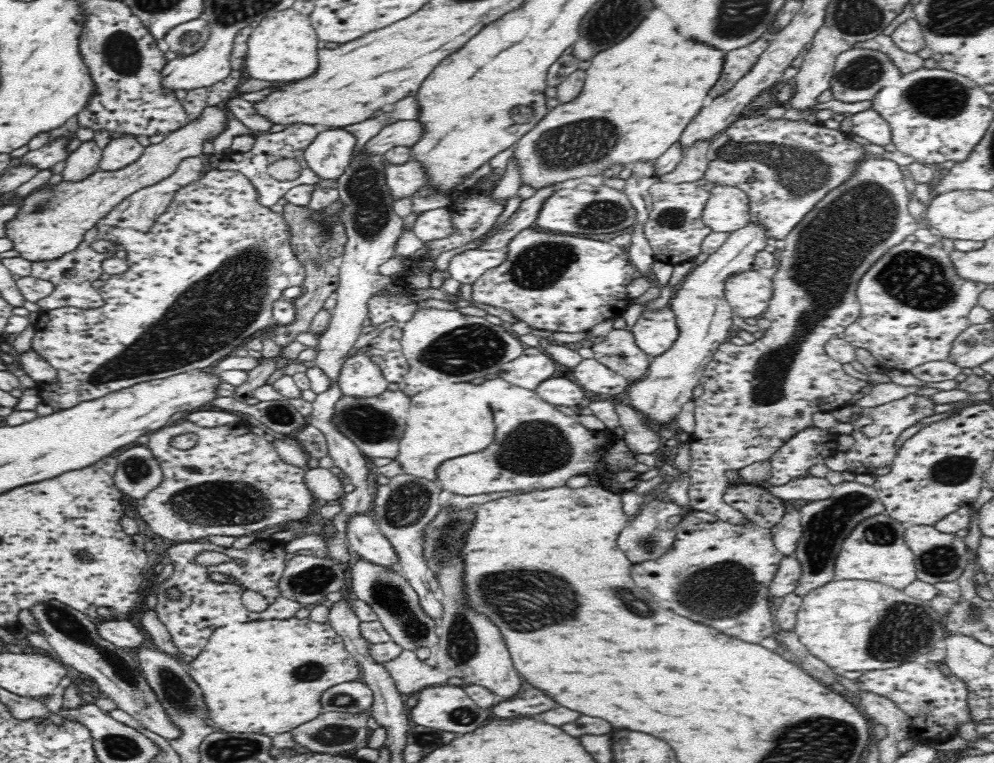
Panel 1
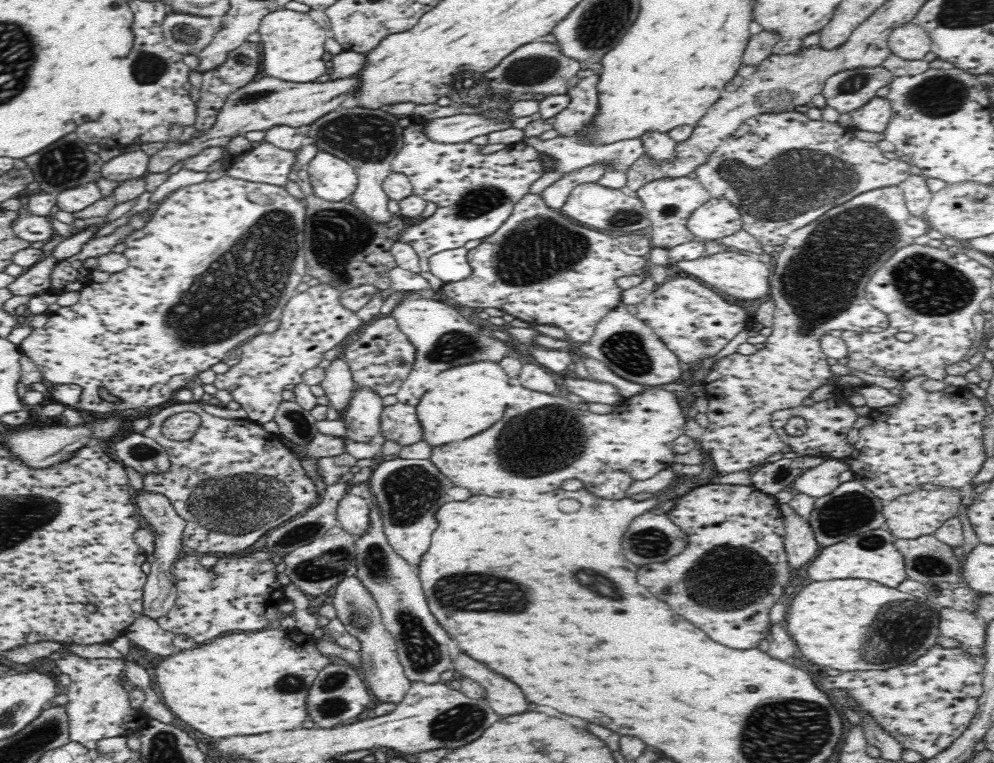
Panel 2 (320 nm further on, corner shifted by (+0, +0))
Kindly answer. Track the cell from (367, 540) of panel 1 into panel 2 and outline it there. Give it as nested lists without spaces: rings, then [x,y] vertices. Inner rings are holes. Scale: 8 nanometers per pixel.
[[[344,492],[337,506],[337,520],[340,526],[356,538],[366,532],[370,522],[370,504],[368,500]]]

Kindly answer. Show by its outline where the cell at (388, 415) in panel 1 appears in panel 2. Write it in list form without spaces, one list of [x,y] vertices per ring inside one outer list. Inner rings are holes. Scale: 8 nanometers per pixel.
[[[399,401],[382,411],[380,431],[386,440],[395,440],[403,446],[422,440],[424,435],[415,407]]]

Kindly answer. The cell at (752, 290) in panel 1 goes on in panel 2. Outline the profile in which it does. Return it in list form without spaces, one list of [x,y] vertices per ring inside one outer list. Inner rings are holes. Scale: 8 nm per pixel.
[[[723,249],[715,254],[707,254],[696,260],[673,262],[688,275],[700,278],[714,292],[725,292],[742,300],[763,299],[770,292],[772,267],[758,259],[756,253],[738,252],[733,249]]]

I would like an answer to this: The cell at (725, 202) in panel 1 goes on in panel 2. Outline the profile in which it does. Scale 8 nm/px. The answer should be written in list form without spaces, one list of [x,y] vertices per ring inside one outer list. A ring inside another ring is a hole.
[[[710,199],[692,214],[687,228],[701,240],[719,240],[743,229],[739,208],[726,199]]]

